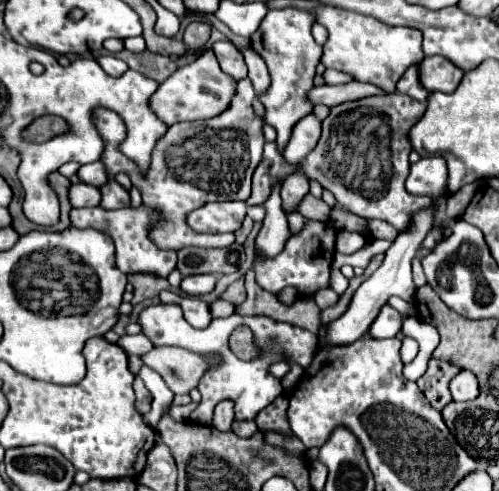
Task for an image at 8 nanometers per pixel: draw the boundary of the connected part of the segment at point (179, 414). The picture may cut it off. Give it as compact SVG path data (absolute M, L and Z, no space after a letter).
M191 402L188 405L176 406L171 405L169 408L170 415L176 421L185 421L188 420L190 413L198 406L198 403Z

